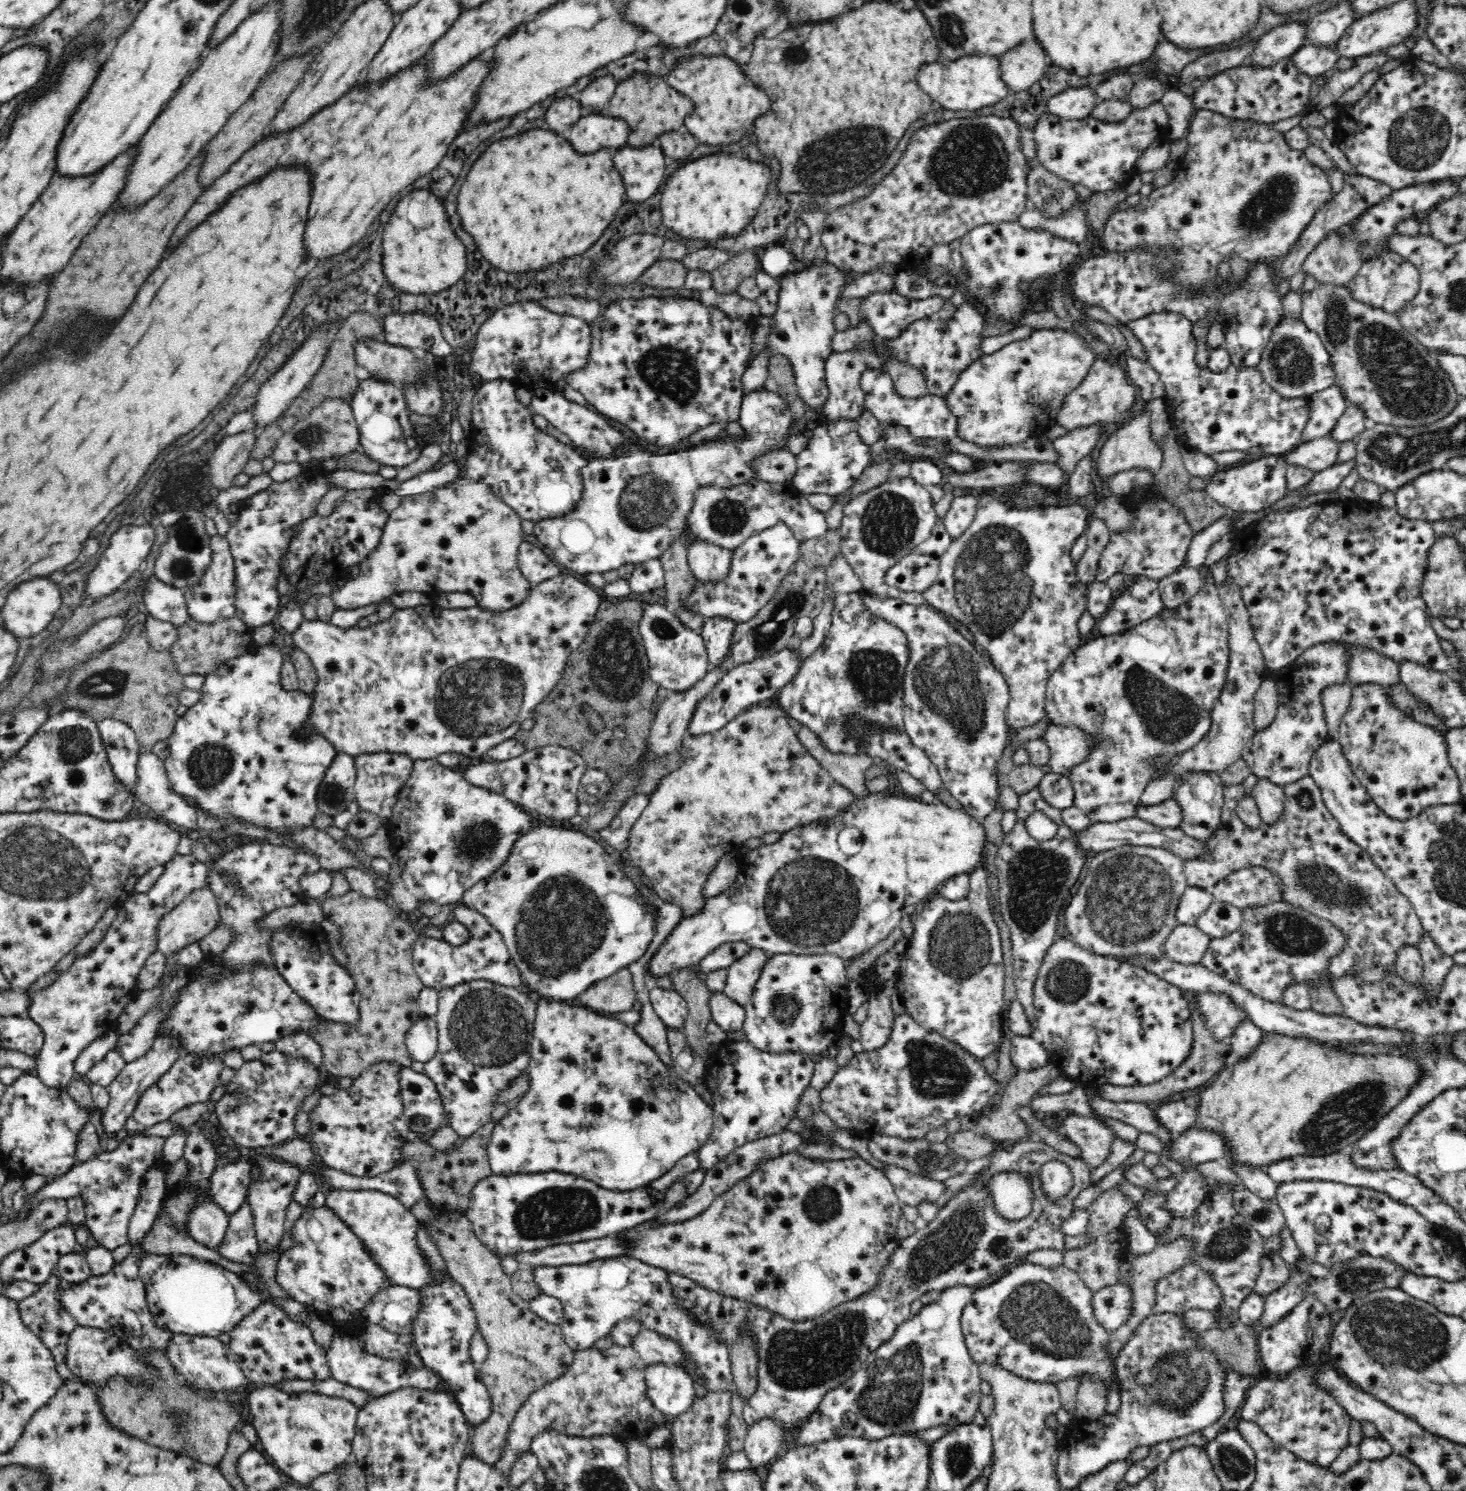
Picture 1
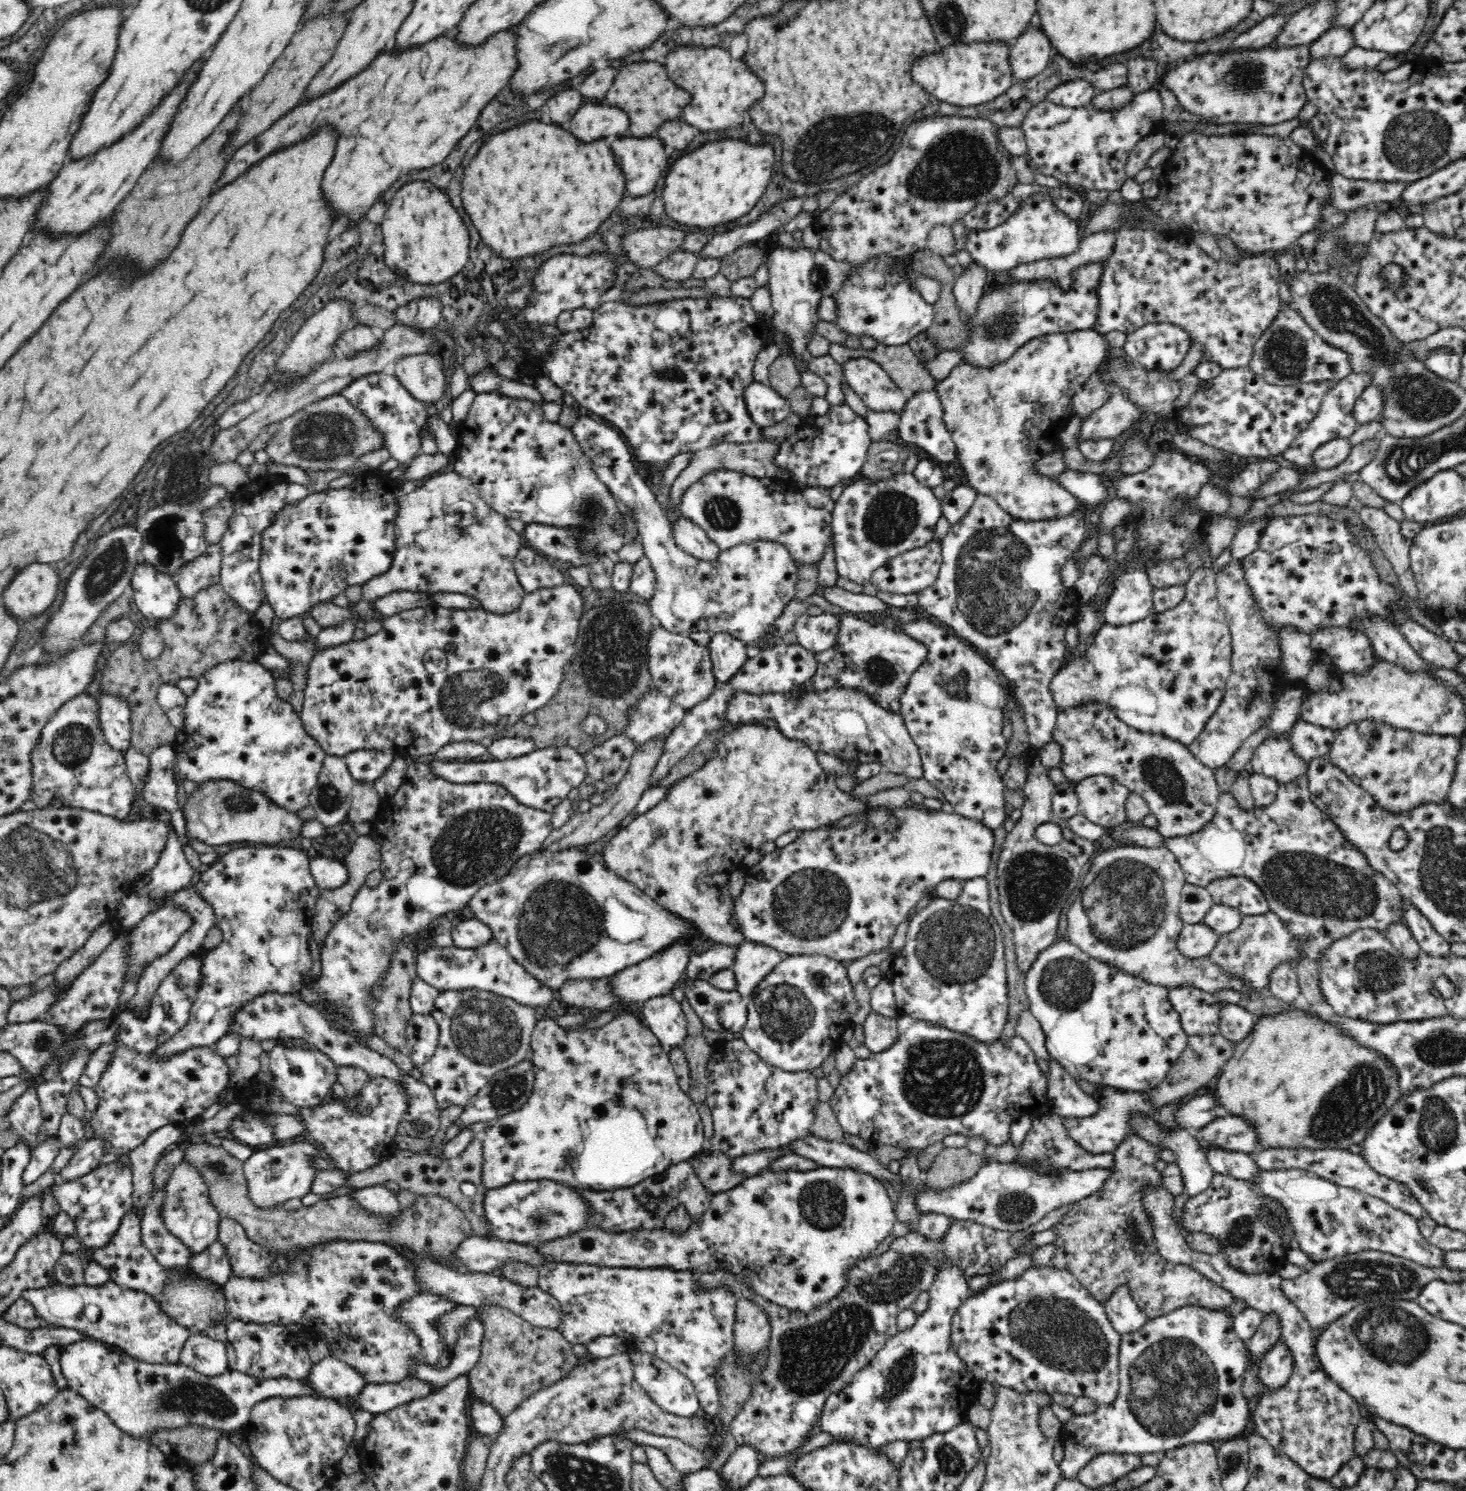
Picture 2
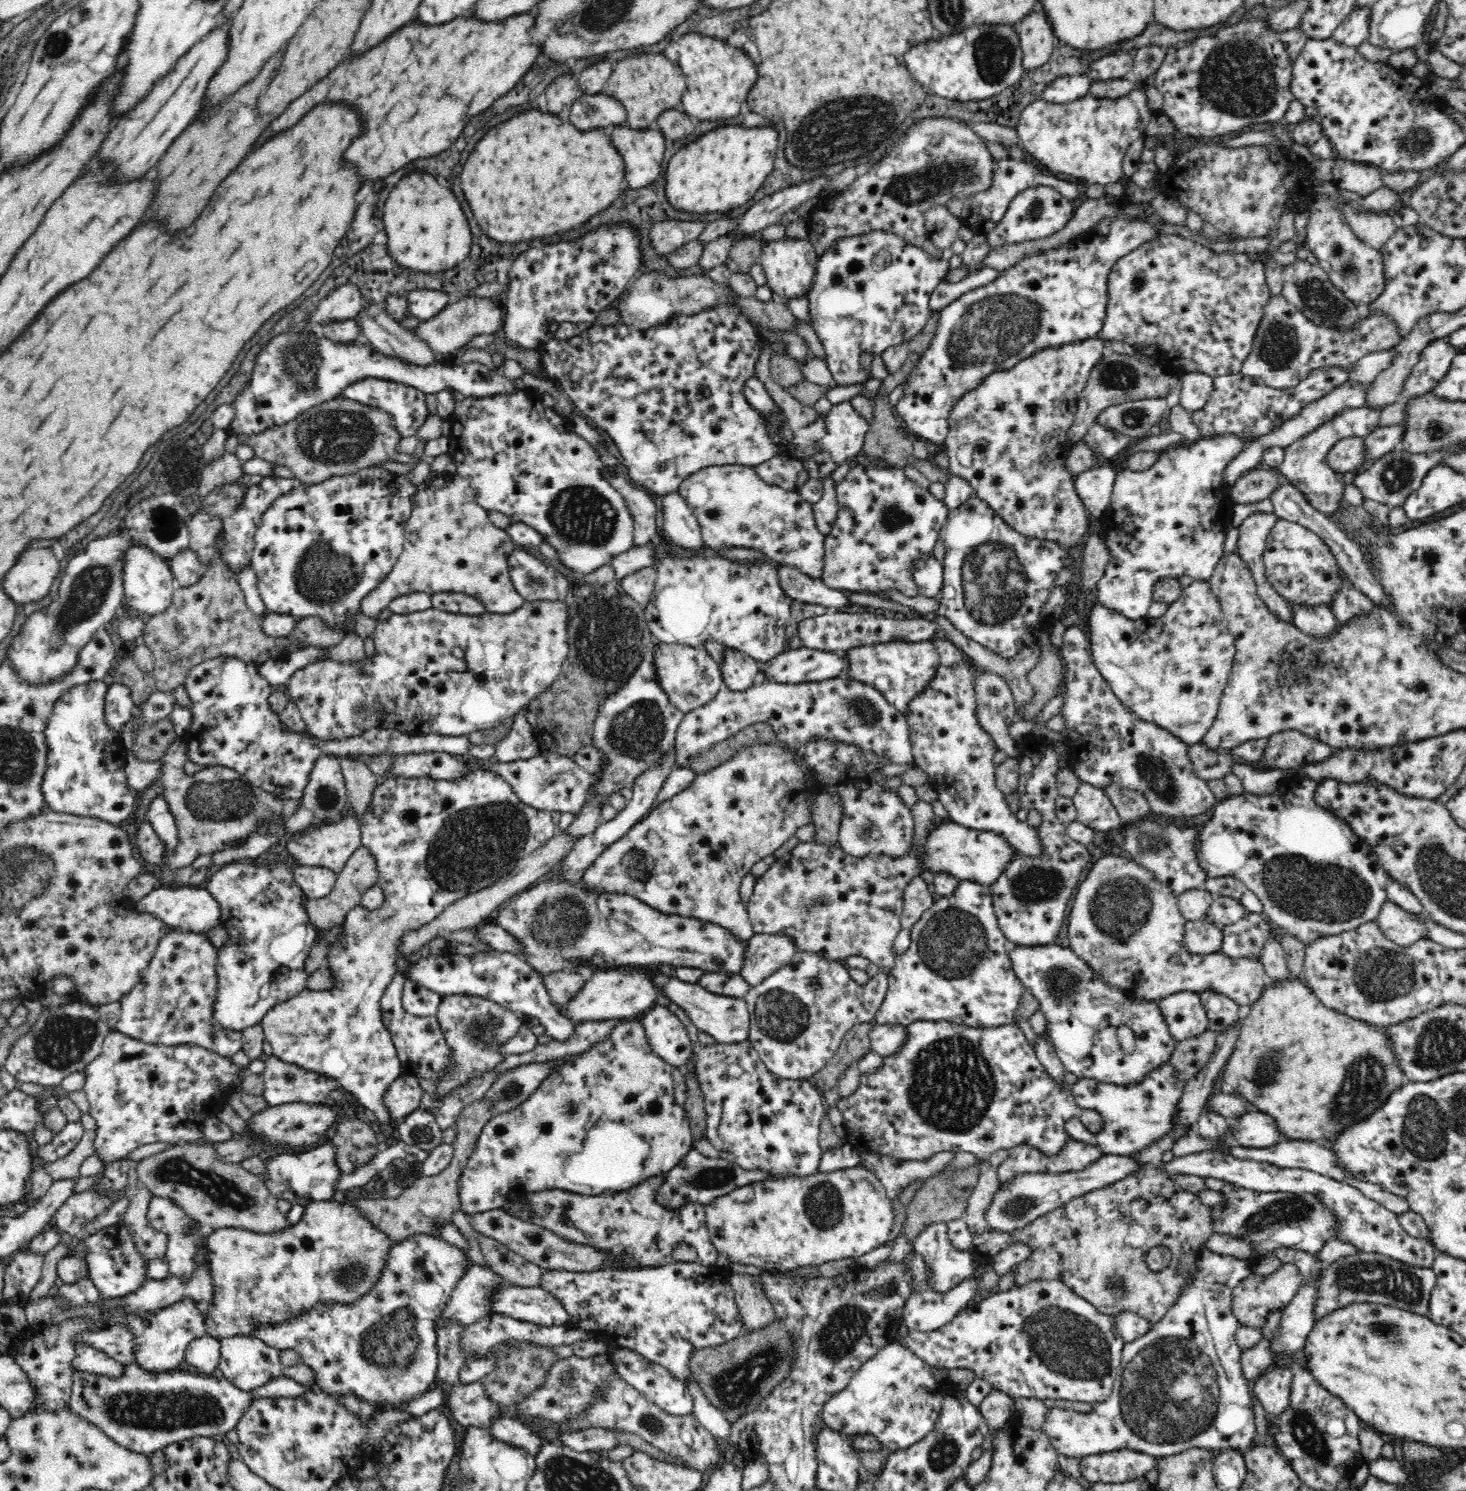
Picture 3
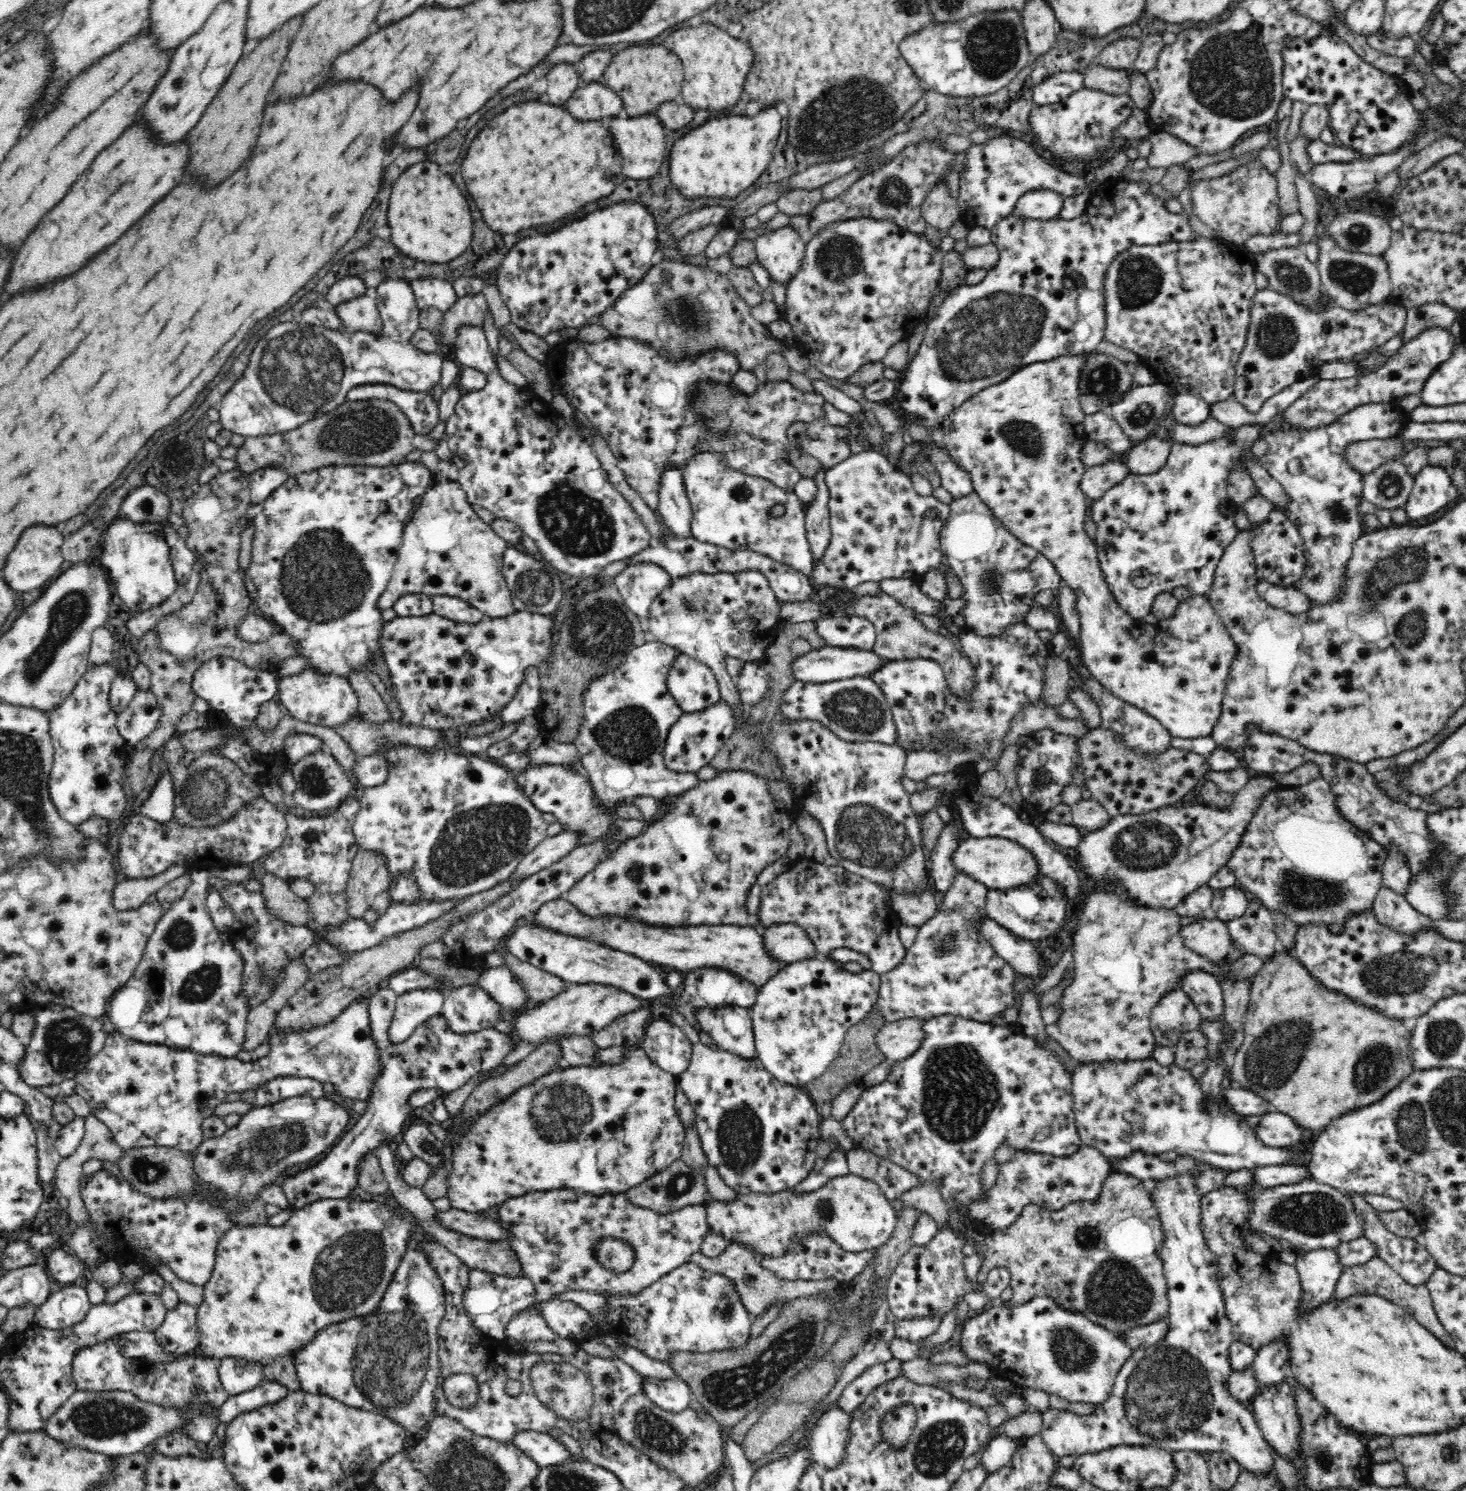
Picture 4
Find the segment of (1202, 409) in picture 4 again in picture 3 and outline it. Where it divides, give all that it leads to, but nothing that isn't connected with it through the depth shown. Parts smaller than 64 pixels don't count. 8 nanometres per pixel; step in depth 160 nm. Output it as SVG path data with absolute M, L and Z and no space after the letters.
M1184 373L1180 377L1178 405L1190 414L1200 411L1214 392L1215 380L1204 373Z

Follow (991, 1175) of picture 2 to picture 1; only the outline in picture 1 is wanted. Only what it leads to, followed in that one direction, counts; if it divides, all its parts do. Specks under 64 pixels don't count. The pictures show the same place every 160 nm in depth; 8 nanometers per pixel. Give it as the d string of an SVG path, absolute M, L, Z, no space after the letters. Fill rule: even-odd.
M815 1127L804 1128L800 1132L784 1131L766 1138L761 1138L749 1143L744 1144L744 1146L735 1148L724 1160L721 1160L709 1168L706 1172L706 1176L703 1179L702 1185L696 1192L689 1194L680 1204L674 1206L669 1211L659 1214L655 1222L666 1222L666 1223L678 1223L685 1220L691 1219L692 1217L698 1216L701 1212L704 1212L709 1204L723 1192L728 1189L733 1188L740 1180L748 1178L750 1174L754 1174L758 1170L759 1164L762 1161L767 1161L773 1159L774 1157L779 1157L780 1155L785 1155L786 1153L791 1153L794 1151L799 1151L802 1147L808 1145L828 1145L828 1147L833 1147L838 1145L833 1138L826 1133L818 1131ZM885 1164L883 1168L881 1172L892 1184L894 1194L902 1206L917 1208L922 1203L934 1203L942 1208L953 1197L944 1181L919 1176L892 1164ZM1000 1172L990 1179L982 1178L981 1189L992 1197L996 1211L1008 1221L1022 1220L1033 1211L1032 1183L1026 1175Z

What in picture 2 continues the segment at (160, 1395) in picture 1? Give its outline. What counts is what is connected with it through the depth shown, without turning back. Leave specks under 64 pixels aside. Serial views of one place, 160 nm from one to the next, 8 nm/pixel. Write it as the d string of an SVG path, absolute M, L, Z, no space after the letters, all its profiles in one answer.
M190 1425L171 1431L156 1431L151 1442L169 1457L204 1462L212 1458L216 1450L216 1440L221 1436L221 1430Z

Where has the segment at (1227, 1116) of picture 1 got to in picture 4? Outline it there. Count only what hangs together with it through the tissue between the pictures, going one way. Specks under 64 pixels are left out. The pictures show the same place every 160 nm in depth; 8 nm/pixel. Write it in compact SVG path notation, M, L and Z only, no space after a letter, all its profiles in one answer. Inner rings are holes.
M1282 948L1263 959L1262 968L1250 983L1244 1024L1246 1039L1232 1056L1228 1072L1231 1084L1252 1088L1256 1094L1268 1098L1276 1106L1274 1110L1292 1117L1301 1128L1323 1130L1344 1114L1375 1104L1415 1070L1410 1038L1412 1022L1406 1028L1400 1018L1388 1018L1341 992L1329 990L1306 970L1293 949ZM1272 1074L1280 1074L1280 1078ZM1276 1080L1280 1080L1280 1088L1274 1088L1274 1084L1268 1088Z

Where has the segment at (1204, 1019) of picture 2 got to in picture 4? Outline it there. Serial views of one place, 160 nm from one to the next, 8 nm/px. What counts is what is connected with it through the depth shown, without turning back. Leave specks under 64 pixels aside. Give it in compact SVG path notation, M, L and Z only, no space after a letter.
M1182 989L1166 992L1149 1016L1155 1047L1174 1048L1184 1032L1198 1029L1200 1018L1200 1011Z

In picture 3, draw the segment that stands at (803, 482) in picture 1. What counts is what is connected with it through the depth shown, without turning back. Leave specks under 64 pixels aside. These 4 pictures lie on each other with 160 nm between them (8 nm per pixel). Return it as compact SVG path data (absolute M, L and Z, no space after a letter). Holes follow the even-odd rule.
M716 305L711 309L704 309L702 312L696 313L694 316L674 317L664 326L658 325L656 328L635 329L622 325L618 322L614 326L590 326L584 332L567 339L556 339L550 337L546 344L540 346L540 355L542 358L543 369L547 372L550 380L560 385L565 390L566 396L569 396L571 404L575 411L580 414L586 414L585 418L590 418L595 426L604 430L610 436L610 440L614 442L614 446L620 452L620 456L624 458L621 463L623 470L626 470L631 478L631 484L639 489L646 489L650 495L664 495L672 490L679 490L680 484L684 478L688 478L692 472L706 468L706 466L740 464L749 467L756 466L760 462L772 459L772 456L780 450L788 452L794 456L794 447L774 446L768 437L768 431L764 427L764 419L760 417L760 413L747 401L742 394L742 386L744 382L755 376L756 362L759 360L760 348L762 348L762 338L756 334L756 327L748 321L736 307L730 305ZM850 401L833 405L830 412L825 416L827 434L817 443L821 451L803 460L803 468L809 472L813 479L824 478L834 472L842 462L856 462L861 458L862 447L864 446L865 436L869 429L869 422L858 414Z

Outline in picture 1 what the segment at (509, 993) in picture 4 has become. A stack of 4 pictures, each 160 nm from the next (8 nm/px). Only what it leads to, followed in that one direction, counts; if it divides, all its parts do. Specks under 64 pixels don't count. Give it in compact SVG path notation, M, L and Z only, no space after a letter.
M460 903L454 905L452 919L466 925L471 934L468 942L456 946L420 936L418 942L413 944L413 967L425 987L439 991L471 980L486 980L529 993L525 988L525 980L520 974L520 969L512 960L502 935L486 921L484 915Z

